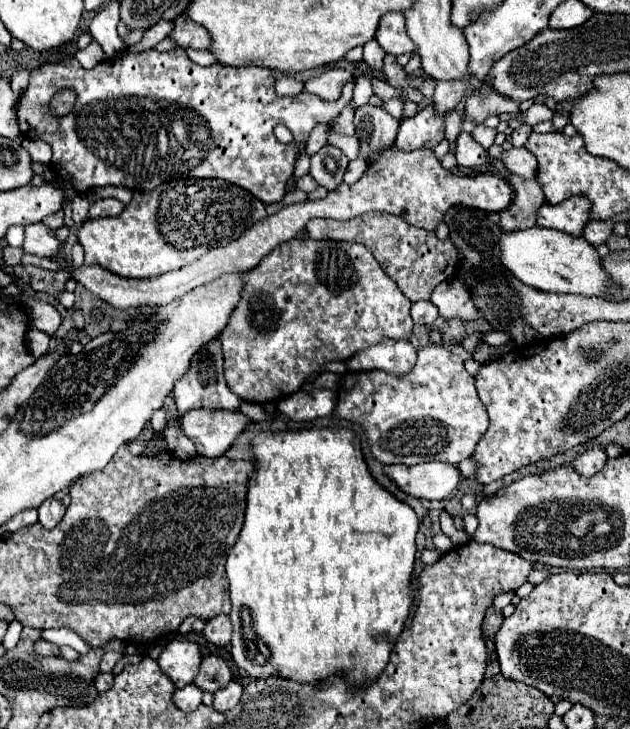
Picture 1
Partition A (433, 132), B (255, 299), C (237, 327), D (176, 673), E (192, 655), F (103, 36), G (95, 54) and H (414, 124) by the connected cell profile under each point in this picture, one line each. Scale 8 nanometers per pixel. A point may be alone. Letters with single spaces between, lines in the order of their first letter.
A H
B C
D E
F
G

